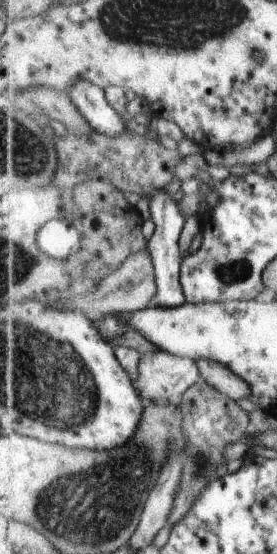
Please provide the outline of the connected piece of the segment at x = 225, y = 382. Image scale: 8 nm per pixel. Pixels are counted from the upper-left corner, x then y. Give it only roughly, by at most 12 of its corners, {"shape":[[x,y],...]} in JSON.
{"shape":[[210,359],[198,363],[203,377],[236,400],[252,387],[229,366]]}

